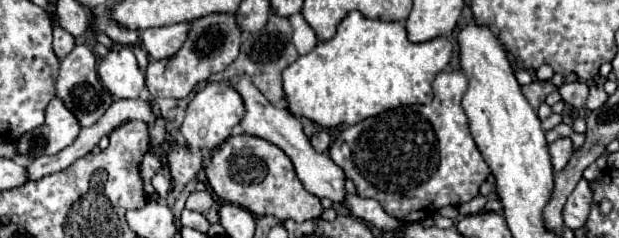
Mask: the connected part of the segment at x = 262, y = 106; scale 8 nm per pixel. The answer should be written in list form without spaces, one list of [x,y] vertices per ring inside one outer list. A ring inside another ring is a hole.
[[[241,77],[239,83],[235,85],[235,89],[241,93],[241,97],[245,101],[245,109],[247,109],[247,113],[245,113],[243,121],[241,121],[241,127],[245,129],[245,133],[263,137],[263,139],[271,141],[273,145],[281,147],[285,151],[285,155],[293,161],[293,165],[297,169],[297,175],[299,175],[301,183],[305,185],[305,189],[309,193],[313,193],[317,197],[327,197],[333,203],[343,203],[343,199],[345,199],[345,187],[343,187],[345,173],[343,173],[343,169],[339,169],[331,161],[331,157],[327,153],[315,153],[315,149],[311,149],[311,143],[303,133],[301,119],[295,117],[291,111],[287,111],[283,107],[271,105],[263,97],[263,93],[259,89],[255,89],[255,85],[247,77]]]

